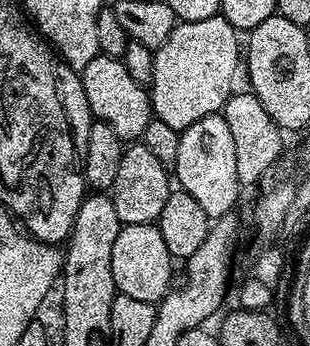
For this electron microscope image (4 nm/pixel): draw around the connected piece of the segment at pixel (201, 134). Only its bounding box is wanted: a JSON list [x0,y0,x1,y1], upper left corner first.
[173,114,241,218]

